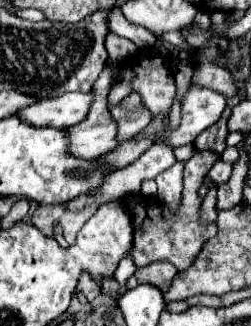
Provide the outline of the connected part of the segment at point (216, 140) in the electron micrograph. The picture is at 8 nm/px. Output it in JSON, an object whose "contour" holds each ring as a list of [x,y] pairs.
{"contour":[[[225,108],[223,114],[221,114],[221,118],[211,128],[207,128],[207,132],[203,132],[199,138],[195,138],[193,144],[197,146],[197,150],[213,150],[219,156],[223,154],[223,150],[225,150],[225,138],[229,134],[229,130],[227,130],[229,116],[231,116],[231,108]]]}

